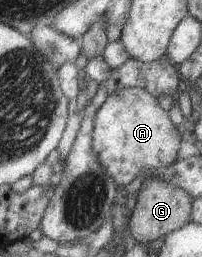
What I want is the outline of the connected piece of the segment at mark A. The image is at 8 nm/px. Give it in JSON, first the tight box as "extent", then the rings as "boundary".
{"extent":[92,88,183,189],"boundary":[[[128,88],[111,94],[96,111],[92,131],[92,154],[100,166],[110,175],[113,183],[119,189],[124,189],[143,171],[167,167],[176,161],[179,144],[183,135],[179,135],[166,111],[163,111],[157,99],[141,88]]]}

